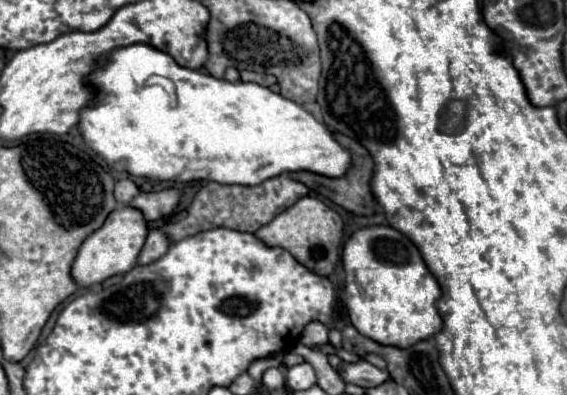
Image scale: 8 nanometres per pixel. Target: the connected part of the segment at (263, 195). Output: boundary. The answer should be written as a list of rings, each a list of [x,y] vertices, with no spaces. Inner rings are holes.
[[[280,174],[280,176],[270,178],[258,186],[224,186],[218,182],[208,182],[196,194],[192,204],[188,206],[188,216],[174,222],[174,224],[164,224],[162,230],[166,232],[170,242],[178,242],[178,240],[184,240],[188,236],[198,234],[198,232],[220,228],[220,226],[230,228],[230,230],[238,230],[238,232],[252,232],[254,234],[258,228],[266,226],[278,214],[288,210],[304,194],[310,194],[310,190],[300,182],[294,182],[288,174]]]

